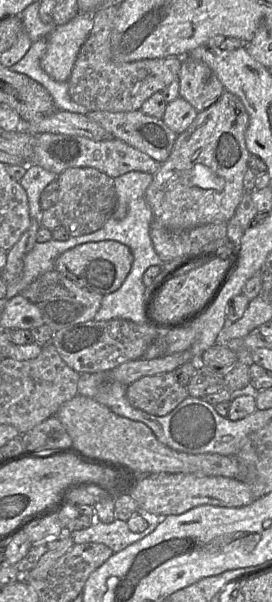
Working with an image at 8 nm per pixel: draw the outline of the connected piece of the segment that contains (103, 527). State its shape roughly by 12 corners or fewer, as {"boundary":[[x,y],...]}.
{"boundary":[[96,521],[68,536],[75,544],[102,543],[116,553],[153,532],[130,531],[126,521]]}

